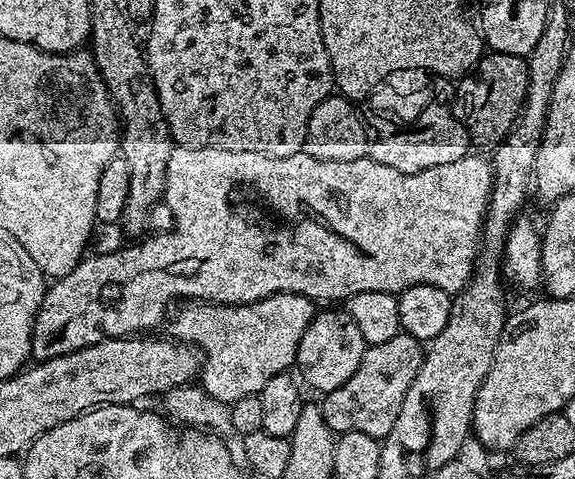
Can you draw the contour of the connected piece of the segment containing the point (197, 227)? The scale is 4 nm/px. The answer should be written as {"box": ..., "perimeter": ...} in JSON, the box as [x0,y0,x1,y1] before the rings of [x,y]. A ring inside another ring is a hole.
{"box":[31,145,493,362],"perimeter":[[[174,145],[171,152],[171,160],[167,160],[167,180],[165,181],[165,197],[163,201],[167,204],[167,208],[171,208],[171,216],[175,216],[175,224],[172,230],[167,234],[153,234],[149,236],[142,246],[133,246],[130,250],[125,250],[122,254],[97,254],[86,256],[77,263],[77,266],[71,272],[67,272],[67,276],[56,279],[46,289],[41,307],[37,314],[33,316],[33,339],[31,340],[31,354],[37,362],[46,362],[52,358],[58,358],[64,354],[71,352],[79,352],[88,346],[94,346],[100,342],[104,342],[106,338],[127,338],[130,336],[141,336],[146,332],[153,332],[157,325],[166,318],[170,313],[169,302],[173,302],[176,298],[185,298],[181,300],[196,300],[206,304],[216,304],[219,306],[242,306],[243,304],[251,304],[258,302],[264,298],[270,298],[272,294],[283,294],[292,296],[292,294],[302,294],[305,298],[318,298],[319,301],[325,302],[321,304],[337,304],[342,300],[348,300],[355,297],[359,292],[387,292],[388,294],[398,295],[401,291],[406,290],[408,286],[415,284],[431,284],[435,288],[443,288],[449,295],[456,296],[456,294],[469,283],[470,278],[473,277],[473,263],[477,260],[477,251],[481,246],[481,227],[485,225],[485,210],[489,207],[489,193],[493,191],[493,167],[488,161],[485,162],[481,158],[476,158],[476,153],[470,152],[465,157],[455,160],[455,164],[439,164],[439,168],[427,168],[423,172],[415,172],[408,174],[407,172],[399,172],[395,168],[387,168],[387,164],[379,164],[371,157],[356,158],[355,160],[347,160],[346,162],[328,162],[327,160],[315,160],[315,156],[306,154],[304,152],[296,154],[295,156],[283,156],[282,158],[272,158],[271,156],[263,156],[259,152],[231,152],[223,148],[187,148],[186,146]]]}

